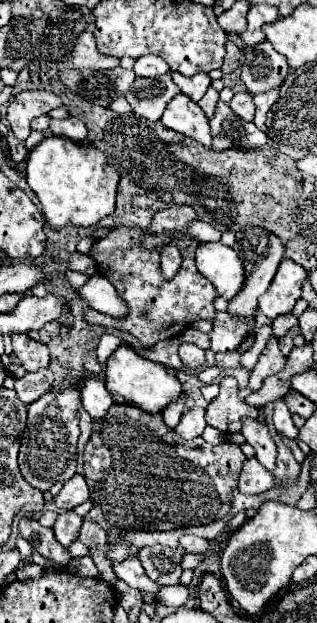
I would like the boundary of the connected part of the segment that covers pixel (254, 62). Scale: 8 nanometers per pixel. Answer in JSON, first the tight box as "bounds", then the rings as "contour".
{"bounds":[241,43,289,93],"contour":[[[259,43],[243,49],[241,81],[249,93],[265,93],[279,87],[289,75],[287,57],[277,53],[271,43]]]}

